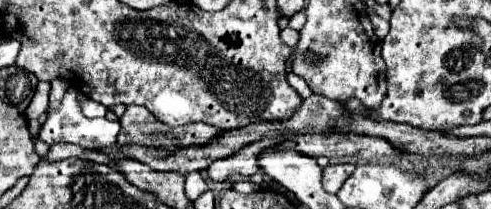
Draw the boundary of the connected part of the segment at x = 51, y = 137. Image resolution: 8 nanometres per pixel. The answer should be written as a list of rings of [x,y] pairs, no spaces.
[[[68,88],[68,92],[62,98],[60,108],[48,108],[48,118],[40,130],[40,140],[46,144],[56,144],[56,142],[72,142],[84,148],[94,148],[102,150],[108,148],[116,142],[116,136],[120,132],[120,122],[118,120],[108,120],[108,118],[86,118],[80,110],[80,92],[74,88]]]

